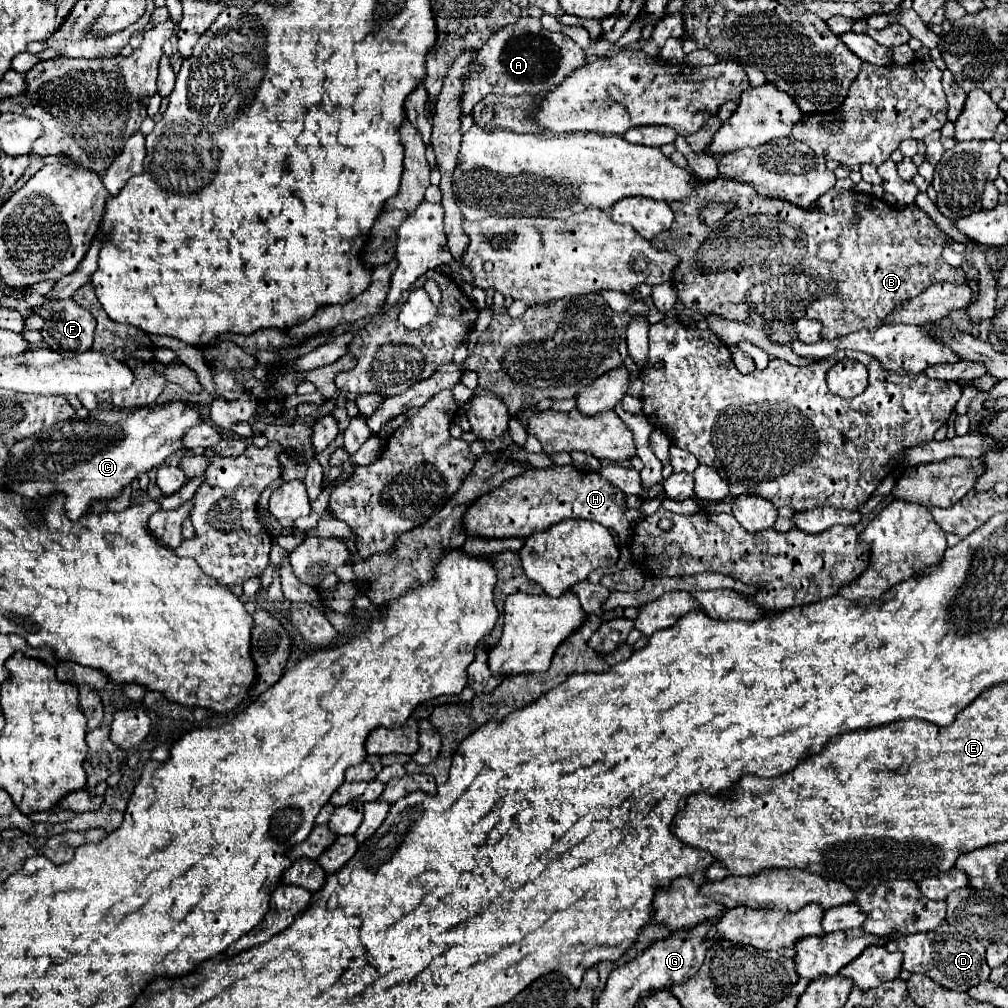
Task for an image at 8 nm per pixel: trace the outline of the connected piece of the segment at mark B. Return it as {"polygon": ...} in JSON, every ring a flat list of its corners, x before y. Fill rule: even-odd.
{"polygon":[[723,177,713,181,697,181,695,191,687,199,671,203,675,221,667,231,667,239,687,239,687,247,697,249,697,257,683,257,681,267,677,267,673,275,679,303,683,303,687,309,721,315,725,319,755,325,761,329,777,323,791,325,801,317,819,319,823,323,823,339,837,339,863,327,873,329,881,325,881,321,897,305,917,297,933,283,949,281,961,285,965,281,963,269,951,267,943,261,941,253,947,247,947,237,921,209,895,209,879,197,845,189,829,189,819,199,819,205,821,209,801,211,801,207,787,201,763,197,745,183,729,181],[725,201,737,203,739,207,713,227,701,225,701,205],[855,215,859,215,857,223,853,223],[823,241,835,241,841,245,843,253,835,263,825,263,815,257,817,247]]}

